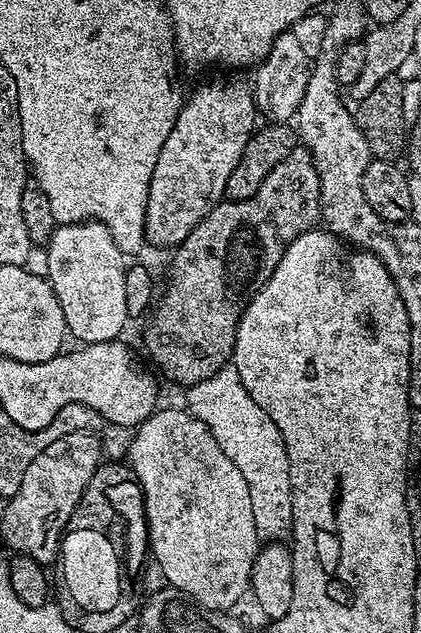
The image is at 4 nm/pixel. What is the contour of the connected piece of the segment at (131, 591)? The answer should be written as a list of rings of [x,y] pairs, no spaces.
[[[67,530],[63,533],[63,540],[59,543],[59,559],[57,561],[57,574],[65,574],[69,588],[73,596],[87,608],[105,610],[113,602],[137,602],[138,592],[141,592],[140,585],[125,584],[119,582],[119,564],[117,564],[117,552],[113,550],[113,540],[105,530]]]

